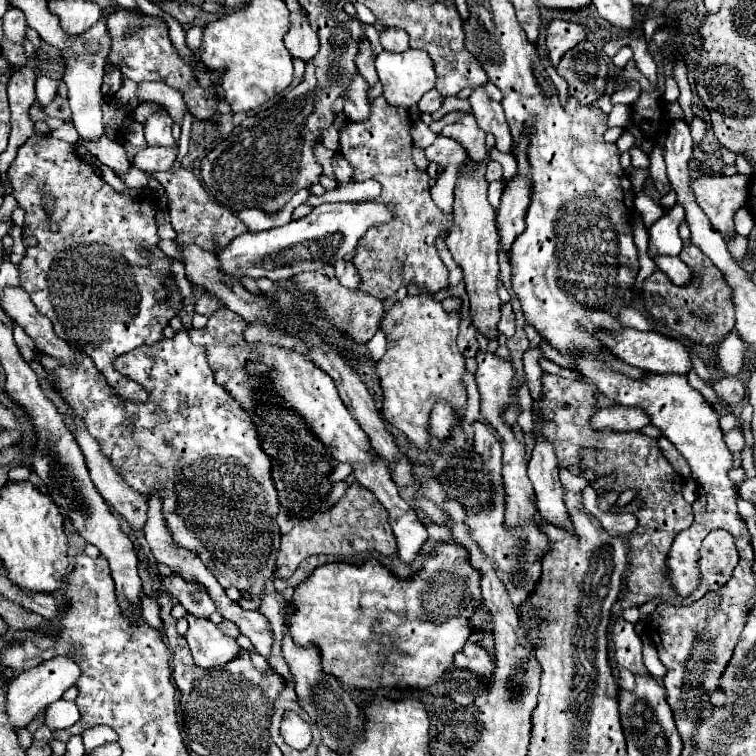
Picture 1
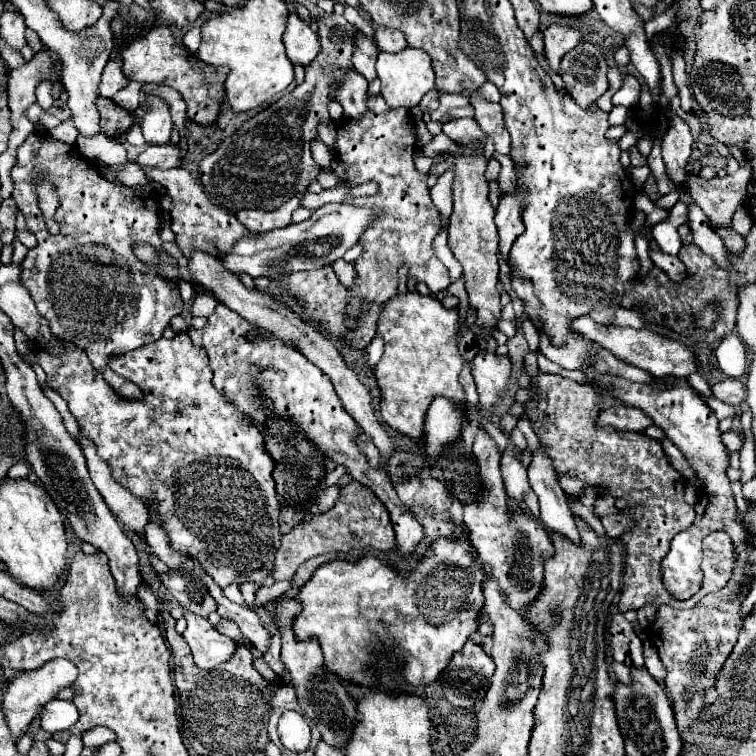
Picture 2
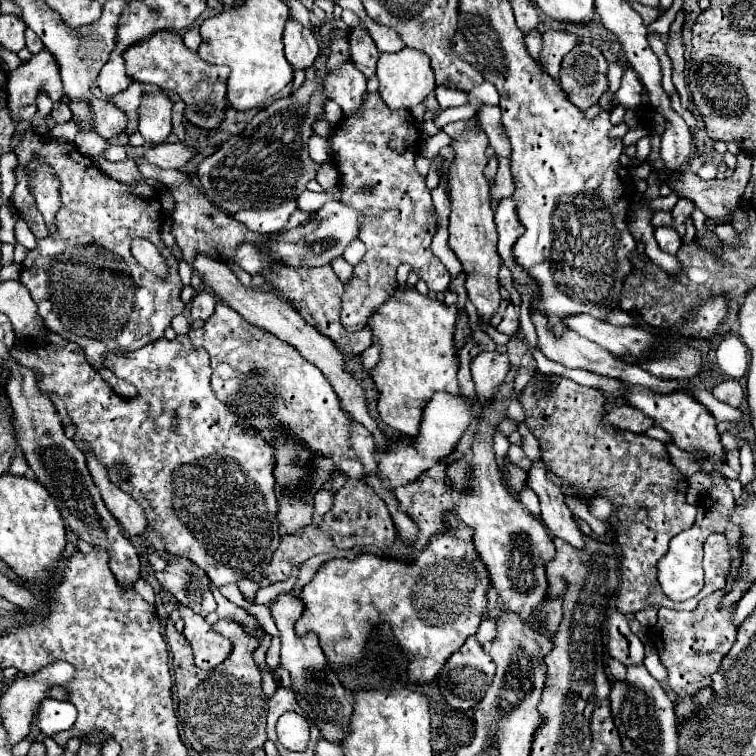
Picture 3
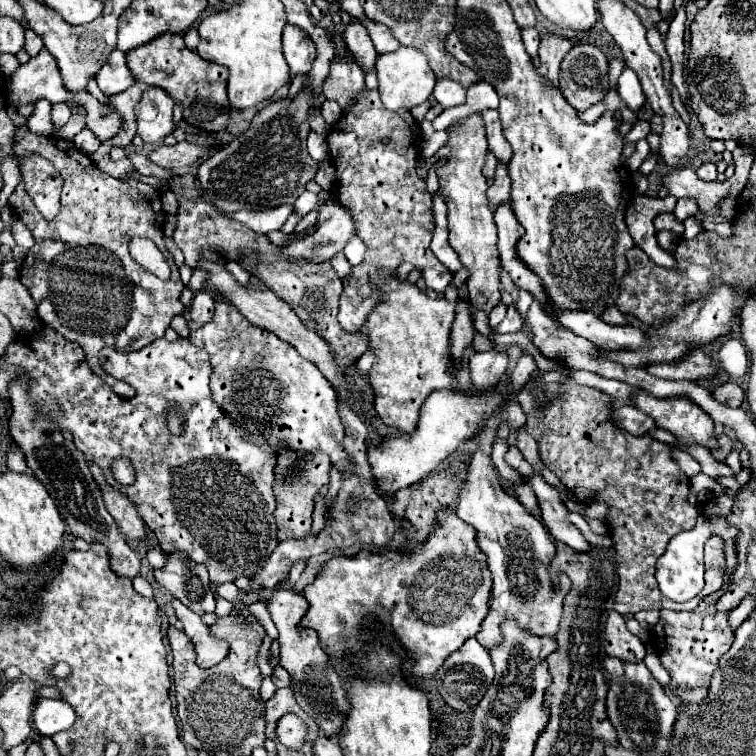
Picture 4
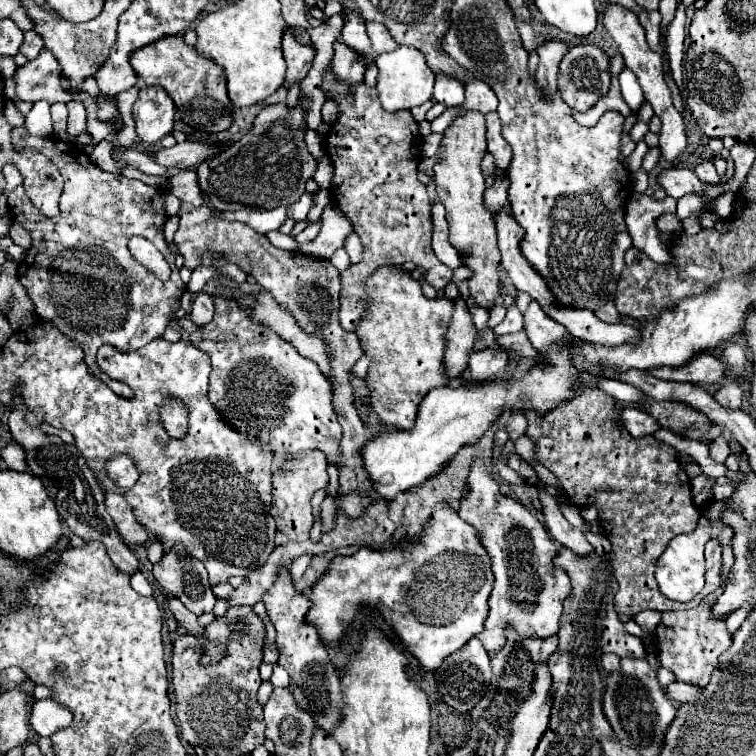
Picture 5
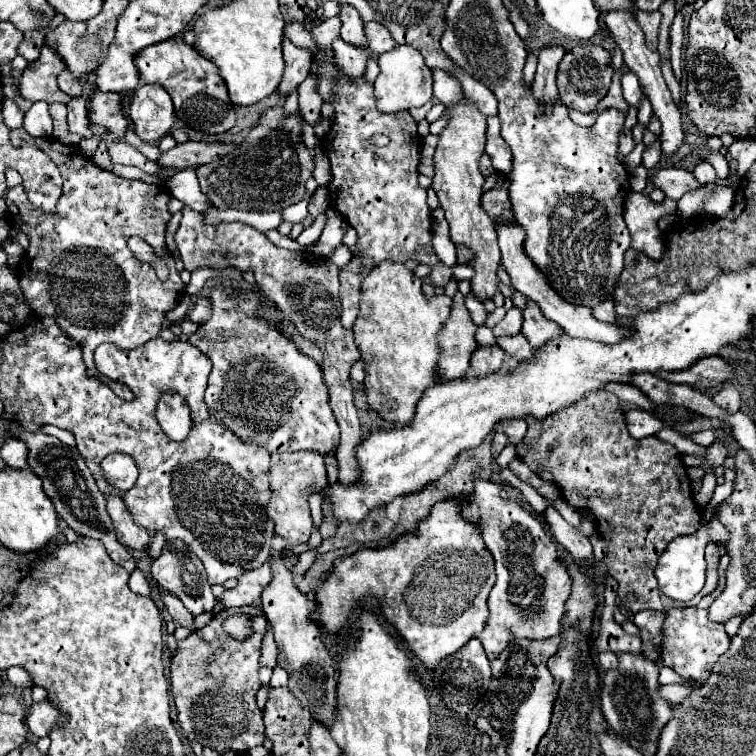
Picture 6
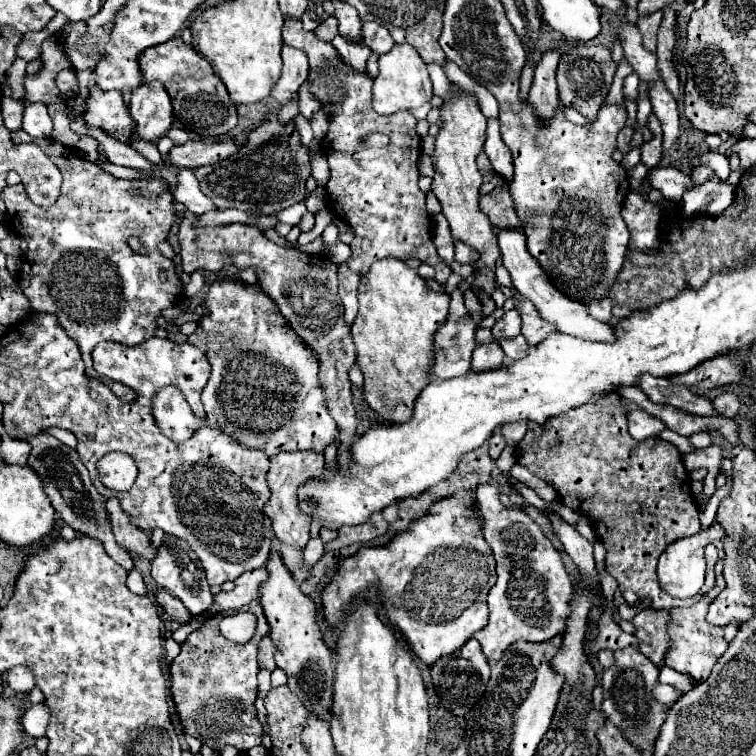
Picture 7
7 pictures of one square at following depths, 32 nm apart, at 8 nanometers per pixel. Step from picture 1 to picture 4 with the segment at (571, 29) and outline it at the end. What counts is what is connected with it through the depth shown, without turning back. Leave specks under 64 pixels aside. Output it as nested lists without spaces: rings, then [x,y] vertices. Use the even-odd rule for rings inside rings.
[[[546,34],[540,42],[540,74],[550,78],[552,84],[558,84],[558,72],[560,72],[560,62],[562,58],[570,52],[570,48],[574,46],[572,38],[566,36],[558,36],[558,34]]]

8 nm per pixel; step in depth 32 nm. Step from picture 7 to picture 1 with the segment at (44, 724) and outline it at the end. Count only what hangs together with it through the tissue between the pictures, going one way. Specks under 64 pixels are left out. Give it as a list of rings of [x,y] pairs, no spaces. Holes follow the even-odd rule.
[[[58,700],[54,704],[50,704],[44,712],[44,722],[52,728],[52,730],[58,730],[58,728],[68,728],[72,726],[76,720],[78,720],[78,708],[74,702],[68,702],[68,700]]]

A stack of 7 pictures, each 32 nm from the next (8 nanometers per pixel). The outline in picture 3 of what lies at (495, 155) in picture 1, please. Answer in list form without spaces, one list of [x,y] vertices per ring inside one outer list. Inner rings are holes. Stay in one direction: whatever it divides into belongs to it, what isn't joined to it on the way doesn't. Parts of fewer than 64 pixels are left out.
[[[496,156],[498,162],[500,162],[500,168],[498,168],[498,174],[496,174],[496,180],[494,180],[494,186],[490,190],[490,196],[500,202],[502,198],[506,198],[508,194],[512,194],[514,190],[514,178],[512,178],[512,172],[510,172],[510,158],[500,158]]]

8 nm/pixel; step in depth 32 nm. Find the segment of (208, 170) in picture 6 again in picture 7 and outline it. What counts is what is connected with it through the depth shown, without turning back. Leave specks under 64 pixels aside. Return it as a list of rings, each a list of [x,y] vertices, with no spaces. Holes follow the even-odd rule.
[[[268,112],[264,122],[248,134],[246,144],[242,144],[236,154],[224,162],[194,170],[200,190],[218,206],[218,210],[236,208],[256,214],[272,214],[304,200],[304,184],[310,172],[310,150],[302,146],[294,120],[282,124],[278,112]]]

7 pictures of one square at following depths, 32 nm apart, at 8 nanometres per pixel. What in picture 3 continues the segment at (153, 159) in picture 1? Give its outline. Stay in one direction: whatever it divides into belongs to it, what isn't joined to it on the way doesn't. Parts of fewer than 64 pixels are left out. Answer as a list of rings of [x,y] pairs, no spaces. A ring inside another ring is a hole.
[[[176,142],[176,144],[158,144],[158,146],[150,146],[142,158],[150,164],[156,164],[160,168],[184,168],[186,162],[190,160],[190,156],[194,154],[194,150],[190,150],[186,144]]]

